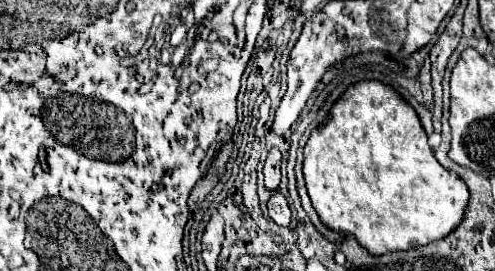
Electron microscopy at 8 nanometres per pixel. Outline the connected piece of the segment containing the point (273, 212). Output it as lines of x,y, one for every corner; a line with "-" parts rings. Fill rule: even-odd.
272,192
268,200
268,214
278,226
288,226
290,224
290,208
286,198
280,192

